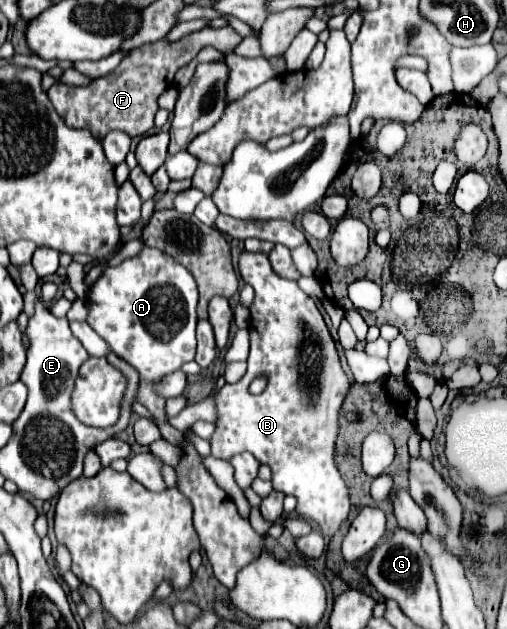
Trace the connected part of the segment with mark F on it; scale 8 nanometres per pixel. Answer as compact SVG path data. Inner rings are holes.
M206 27L202 31L182 37L176 43L168 43L164 39L156 43L146 43L130 51L130 55L120 63L120 67L114 73L94 79L86 87L54 83L48 89L48 97L52 105L56 107L56 111L64 117L68 127L88 129L98 139L102 139L112 129L120 129L128 133L130 137L140 137L154 129L154 115L158 111L156 99L168 89L170 77L180 67L184 67L192 57L196 57L196 53L206 45L212 45L214 49L222 53L224 51L230 53L240 41L242 41L240 35L232 27L220 27L220 29Z

